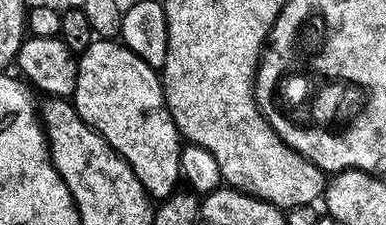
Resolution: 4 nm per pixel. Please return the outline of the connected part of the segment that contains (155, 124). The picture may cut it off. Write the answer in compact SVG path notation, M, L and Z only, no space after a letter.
M96 38L89 45L89 49L81 52L78 61L79 72L73 96L77 113L130 165L133 173L137 173L137 181L141 181L141 185L152 200L162 201L174 195L181 183L179 173L181 136L163 96L160 72L154 67L145 65L145 61L137 57L137 53L133 53L124 47L122 42L113 39Z

